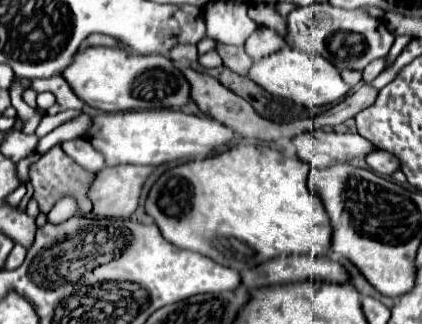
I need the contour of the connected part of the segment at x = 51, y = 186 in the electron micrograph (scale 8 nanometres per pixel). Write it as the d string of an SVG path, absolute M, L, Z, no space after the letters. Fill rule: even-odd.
M54 145L48 153L44 153L34 163L34 197L40 203L40 211L48 213L62 193L70 193L70 195L74 195L78 199L78 205L80 205L78 213L82 213L84 217L90 217L92 215L92 203L88 199L88 191L90 191L90 185L92 185L94 179L96 179L96 175L82 169L72 157L68 157L64 153L62 145Z

